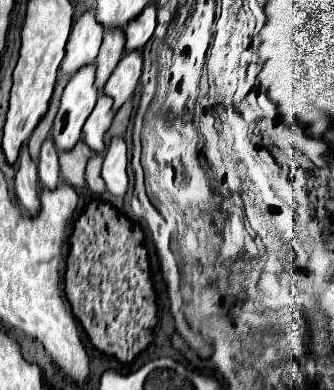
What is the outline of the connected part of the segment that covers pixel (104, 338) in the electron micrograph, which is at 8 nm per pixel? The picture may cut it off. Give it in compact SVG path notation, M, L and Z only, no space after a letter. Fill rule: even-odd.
M93 201L75 221L75 233L71 235L71 251L67 259L65 273L65 293L73 307L73 315L81 321L91 343L121 361L133 361L151 341L153 327L157 325L157 299L151 279L151 269L147 261L147 249L143 245L143 229L131 223L129 217L121 217L111 203Z

